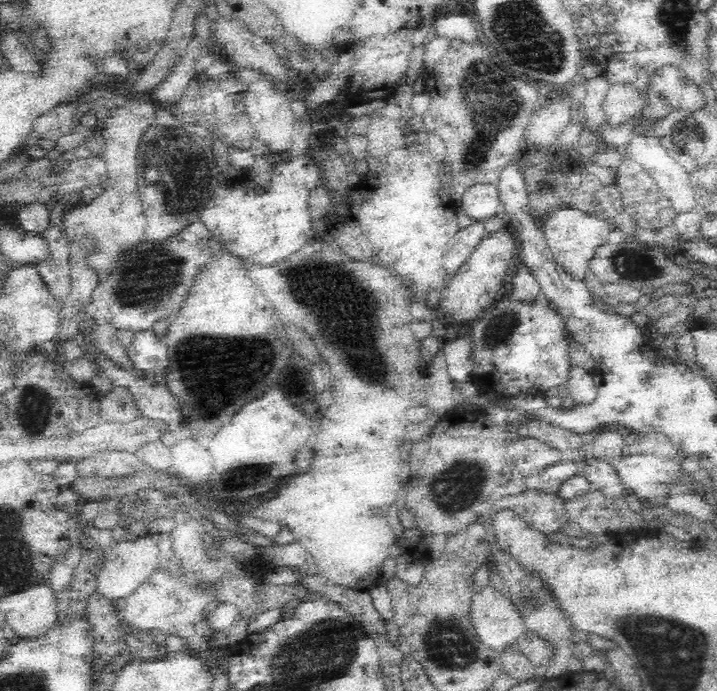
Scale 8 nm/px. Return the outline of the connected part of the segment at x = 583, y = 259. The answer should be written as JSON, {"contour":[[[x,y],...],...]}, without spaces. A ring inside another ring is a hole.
{"contour":[[[562,206],[543,216],[539,220],[539,225],[547,243],[547,250],[551,252],[553,259],[573,280],[588,280],[587,264],[594,256],[595,248],[608,242],[611,232],[610,224],[604,220],[598,220],[582,210]]]}

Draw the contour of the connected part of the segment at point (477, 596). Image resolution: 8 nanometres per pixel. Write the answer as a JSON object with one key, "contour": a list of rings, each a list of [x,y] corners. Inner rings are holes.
{"contour":[[[493,584],[484,585],[472,596],[471,620],[482,643],[490,645],[492,650],[501,653],[505,648],[516,646],[517,638],[527,628],[523,617],[509,599],[504,590],[499,590]]]}

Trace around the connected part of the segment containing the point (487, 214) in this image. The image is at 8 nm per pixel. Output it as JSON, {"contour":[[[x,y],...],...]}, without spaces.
{"contour":[[[474,184],[461,192],[459,204],[471,222],[488,224],[501,210],[497,185]]]}

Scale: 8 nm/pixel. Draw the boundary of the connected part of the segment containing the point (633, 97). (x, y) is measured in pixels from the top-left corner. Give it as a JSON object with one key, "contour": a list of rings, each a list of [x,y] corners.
{"contour":[[[614,84],[603,100],[602,113],[608,127],[620,129],[643,110],[641,96],[631,84]]]}

